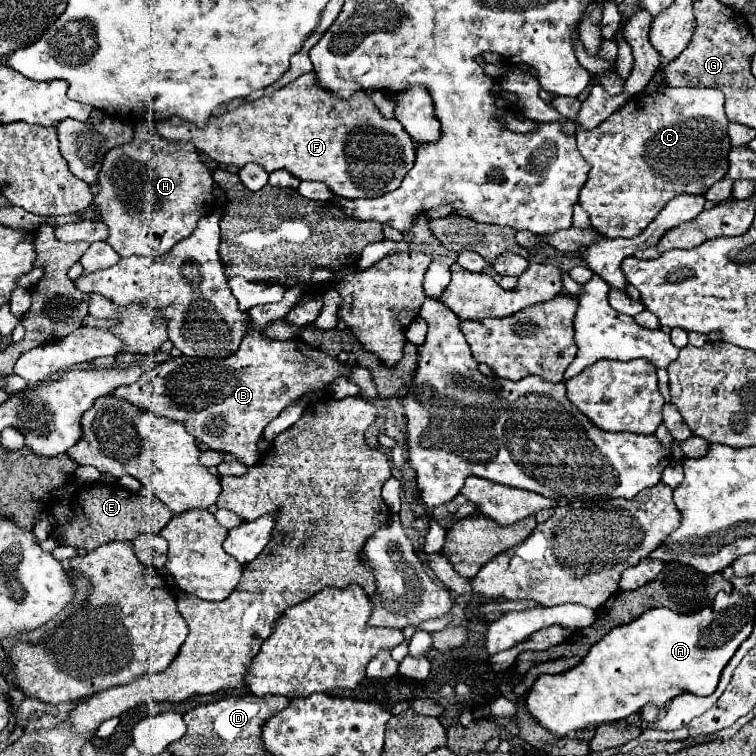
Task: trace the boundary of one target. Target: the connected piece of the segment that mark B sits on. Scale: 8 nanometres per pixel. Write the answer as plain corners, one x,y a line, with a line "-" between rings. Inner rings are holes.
299,287
286,290
283,299
280,302
265,304
265,306
253,306
247,314
249,314
249,328
247,334
243,336
243,342
239,346
239,350
223,360
215,360
215,358
187,358
187,356
179,356
179,358
171,358
163,364
159,364
157,368
153,368
151,372
145,372
137,382
127,384
127,386
119,386
117,390
111,392
111,396
127,400
129,404
133,404
135,408
141,410
149,410
157,416
165,416
169,420
181,422
185,426
185,430
195,436
197,442
205,444
211,450
217,452
229,452
233,454
239,462
253,466
259,460
259,452
257,452
257,440
263,434
263,428
279,416
279,412
283,408
287,408
289,404
297,402
301,396
305,396
307,392
317,392
323,390
325,386
329,386
333,380
337,380
339,376
349,378
351,382
355,382
361,390
361,398
367,402
375,402
377,400
377,392
375,392
375,382
373,376
367,372
367,368
359,366
359,364
349,364
349,362
341,362
339,358
327,356
327,352
313,348
311,344
305,344
301,338
297,340
271,340
265,336
265,330
269,328
271,322
283,318
292,308
294,308
302,298

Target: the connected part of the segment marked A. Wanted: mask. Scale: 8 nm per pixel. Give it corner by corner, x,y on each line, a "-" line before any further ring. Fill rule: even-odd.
719,592
711,608
705,608
699,614
691,616
675,614
673,610
667,608
647,610
631,624
613,628
603,640
591,646
589,654
575,668
553,676
547,674
539,676
525,698
525,708
539,726
543,726
557,738
565,738
577,730
597,728
601,724
623,720
639,712
647,704
665,708
669,700
673,700
683,692
693,692
697,696
713,694
721,670
731,660
739,644
751,634
753,624
755,624
753,600
749,596
741,596
739,592
731,594

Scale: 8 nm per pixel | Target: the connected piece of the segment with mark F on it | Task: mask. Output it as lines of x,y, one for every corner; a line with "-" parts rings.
315,72
301,74
299,78
275,90
273,94
253,102
245,102
233,112
209,118
203,130
197,130
195,126
179,118
159,120
155,122
155,130
165,140
191,142
199,152
205,152
215,162
237,166
237,168
249,162
257,162
267,172
285,168
295,178
323,182
329,186
333,194
349,200
377,198
395,190
415,160
415,142
397,120
385,120
365,92
357,92
349,100
331,96
329,92
325,92
315,84

